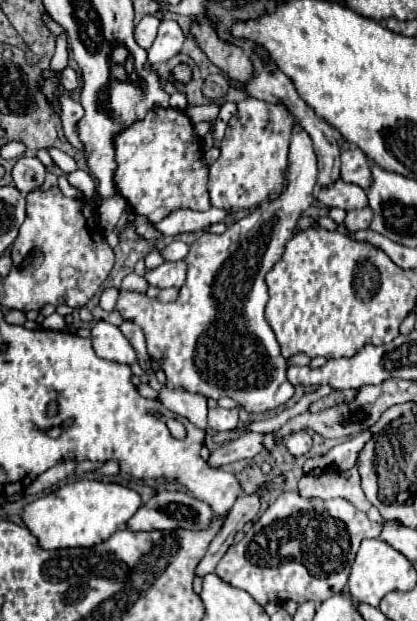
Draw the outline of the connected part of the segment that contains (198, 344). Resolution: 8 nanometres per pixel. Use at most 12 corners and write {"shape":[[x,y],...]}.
{"shape":[[295,125],[287,183],[189,245],[177,301],[121,291],[167,387],[247,413],[293,397],[265,273],[313,203]]}

